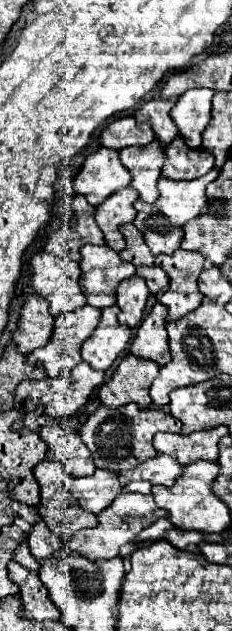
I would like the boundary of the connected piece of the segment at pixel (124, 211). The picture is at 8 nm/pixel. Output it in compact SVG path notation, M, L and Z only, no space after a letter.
M126 186L118 192L114 192L114 196L110 196L110 200L104 200L98 208L96 208L96 222L100 226L100 230L104 232L106 244L110 248L116 248L118 252L126 246L124 236L120 234L120 226L126 222L132 222L136 216L134 210L134 200L136 200L136 192L132 186Z

